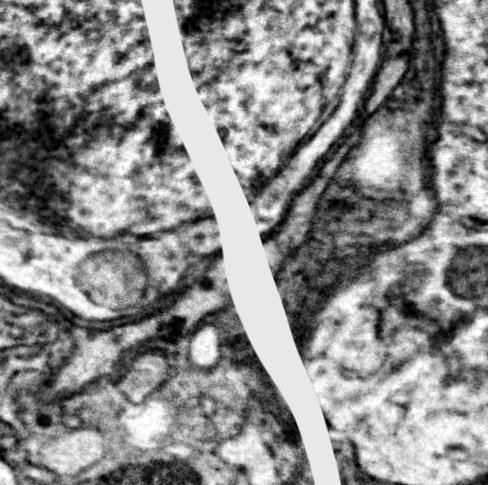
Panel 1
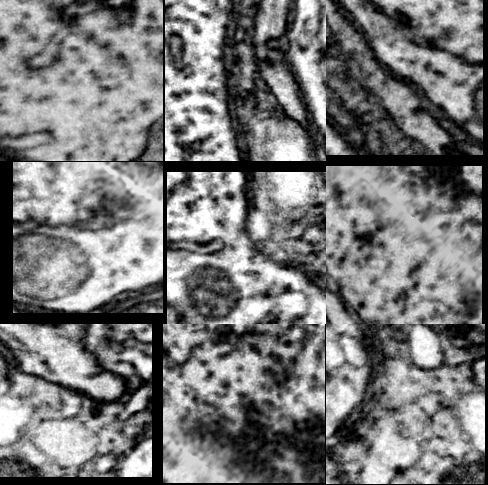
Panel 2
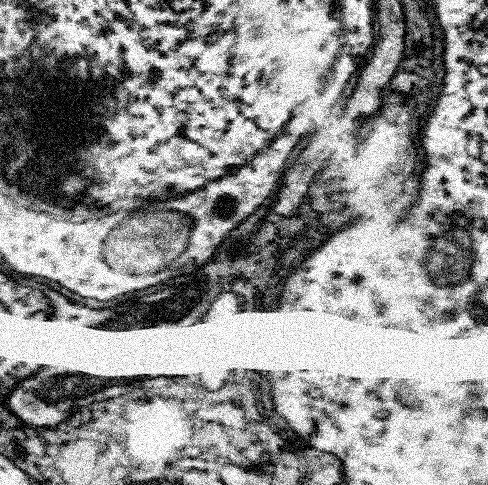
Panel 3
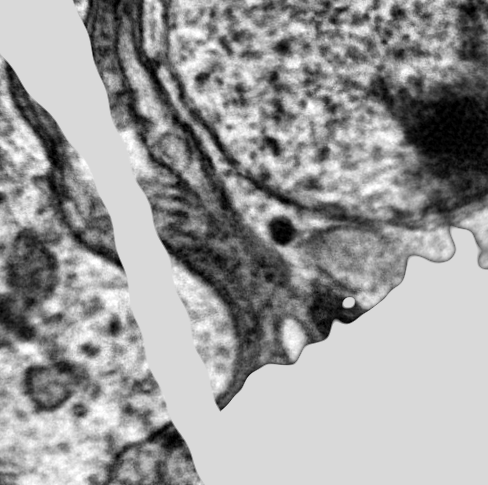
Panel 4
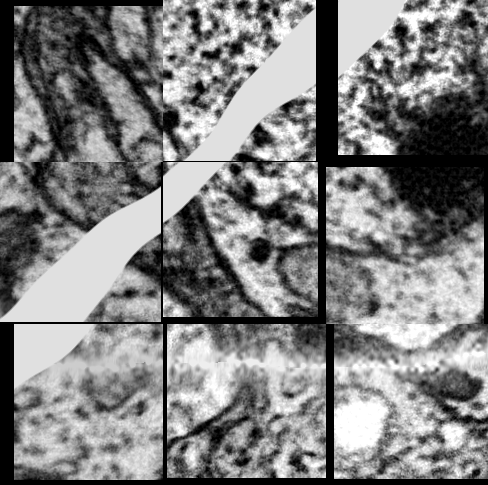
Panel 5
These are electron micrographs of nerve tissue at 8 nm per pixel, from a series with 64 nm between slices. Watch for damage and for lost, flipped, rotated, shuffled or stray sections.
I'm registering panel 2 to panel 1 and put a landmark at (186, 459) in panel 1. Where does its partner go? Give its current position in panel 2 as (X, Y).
(452, 458)

